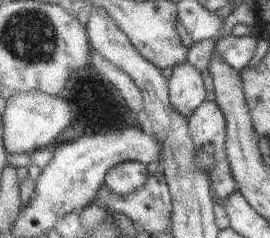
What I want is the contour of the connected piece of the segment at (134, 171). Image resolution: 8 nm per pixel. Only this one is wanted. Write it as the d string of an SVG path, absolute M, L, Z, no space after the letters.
M126 161L108 171L104 184L111 193L125 197L147 183L147 165L138 161Z

